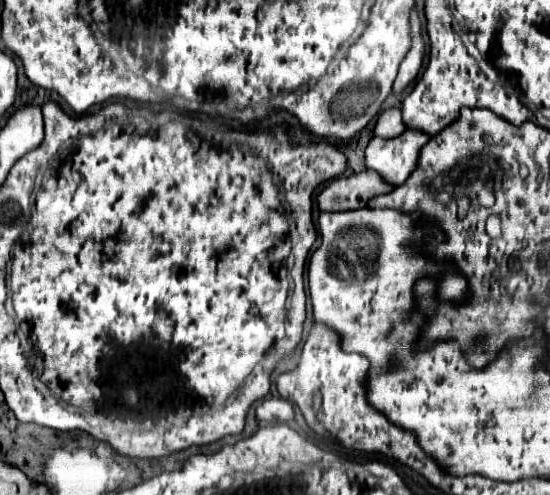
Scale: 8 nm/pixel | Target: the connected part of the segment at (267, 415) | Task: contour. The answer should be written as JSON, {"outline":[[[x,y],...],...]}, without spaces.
{"outline":[[[266,398],[256,406],[256,418],[260,422],[290,422],[294,418],[294,410],[284,398]]]}

